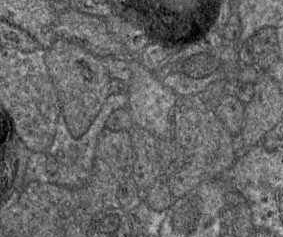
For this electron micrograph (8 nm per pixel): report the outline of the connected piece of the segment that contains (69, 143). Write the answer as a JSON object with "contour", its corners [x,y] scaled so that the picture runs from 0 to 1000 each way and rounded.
{"contour":[[[449,392],[389,397],[311,549],[279,582],[247,565],[212,456],[187,599],[170,624],[106,650],[85,734],[85,789],[106,768],[184,772],[230,789],[290,785],[325,730],[346,574],[371,540],[382,494],[406,464],[442,460],[449,447]]]}

